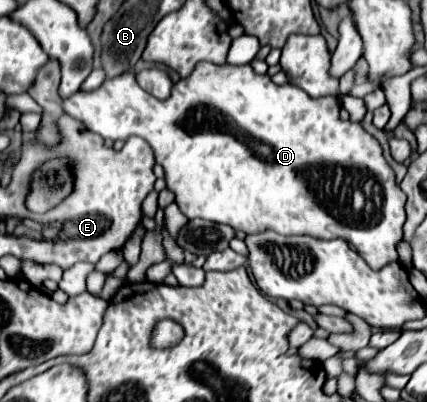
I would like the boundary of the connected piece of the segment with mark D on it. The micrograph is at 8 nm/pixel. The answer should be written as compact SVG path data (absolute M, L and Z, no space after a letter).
M200 62L194 72L188 78L182 78L180 82L176 82L172 86L172 96L168 100L158 100L150 94L146 94L146 90L142 90L136 82L136 74L122 74L114 80L106 80L100 88L92 90L92 92L78 92L70 98L66 98L62 102L64 114L82 120L92 132L100 134L102 138L110 138L110 140L128 140L130 136L140 136L144 138L152 150L154 150L154 158L158 164L162 164L164 168L164 180L166 180L166 188L170 192L174 192L176 196L176 204L182 210L182 214L192 220L192 218L204 218L210 222L218 222L218 224L228 224L234 230L242 230L246 234L258 234L262 230L274 230L282 236L294 236L294 234L306 234L306 236L314 236L314 238L322 238L322 240L332 240L332 238L342 238L350 244L352 250L356 250L366 264L372 270L380 270L382 266L398 260L398 252L396 246L402 240L402 224L406 220L406 212L404 212L404 204L406 204L406 194L398 188L396 180L394 180L394 170L388 166L388 162L384 160L382 148L378 144L378 140L368 134L360 124L354 122L342 122L338 112L340 112L340 104L336 96L324 96L324 98L310 98L302 88L292 86L292 84L284 84L284 86L276 86L268 74L260 76L252 70L250 64L246 66L232 66L230 64L230 72L226 66L216 66L216 74L214 74L214 66L210 62Z

